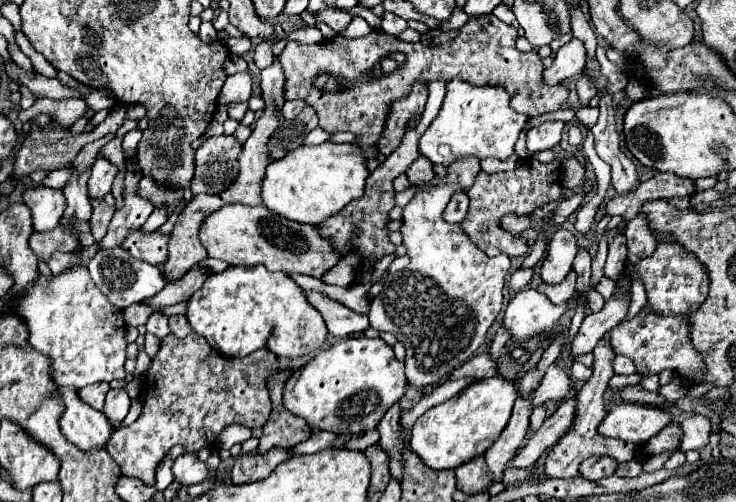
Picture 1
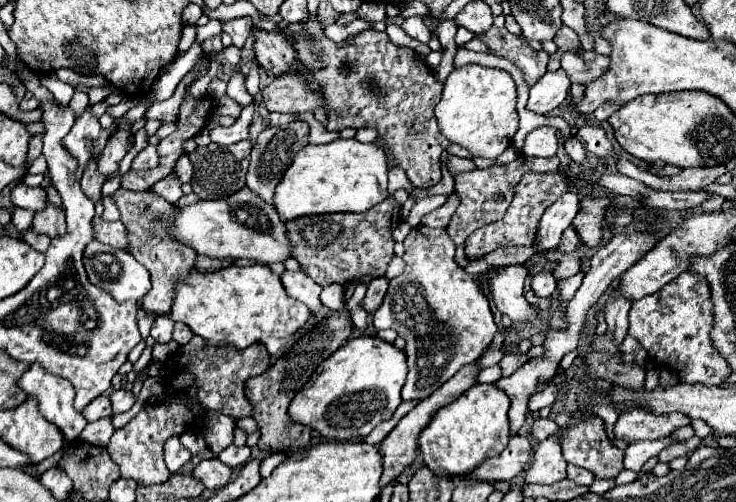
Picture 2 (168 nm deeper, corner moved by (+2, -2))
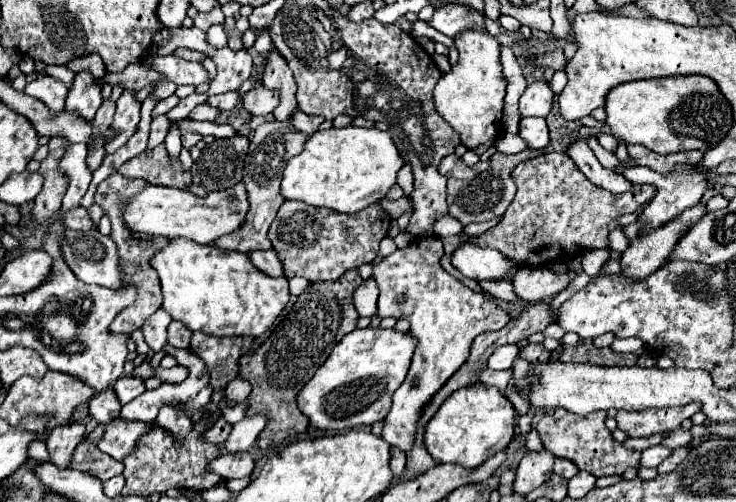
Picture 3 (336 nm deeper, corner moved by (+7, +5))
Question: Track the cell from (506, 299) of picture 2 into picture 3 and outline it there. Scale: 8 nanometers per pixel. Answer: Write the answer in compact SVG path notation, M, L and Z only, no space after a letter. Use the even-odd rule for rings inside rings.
M462 243L452 253L452 265L464 275L474 281L482 279L504 279L508 271L514 267L502 253L488 247L478 247L474 243Z

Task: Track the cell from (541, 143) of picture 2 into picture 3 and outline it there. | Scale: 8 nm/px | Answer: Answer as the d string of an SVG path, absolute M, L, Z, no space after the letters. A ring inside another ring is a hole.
M542 117L520 119L518 135L530 145L530 149L544 149L548 145L548 127Z

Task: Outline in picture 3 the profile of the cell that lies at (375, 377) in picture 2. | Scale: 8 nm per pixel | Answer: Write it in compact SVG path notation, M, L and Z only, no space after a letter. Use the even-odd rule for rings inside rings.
M382 327L354 329L332 349L324 365L304 385L302 393L298 393L298 407L302 409L302 413L308 415L312 427L324 431L344 431L344 429L354 429L362 425L372 425L376 421L384 421L392 405L392 395L402 385L408 373L414 349L416 349L416 339L408 331L400 333L396 329L382 329Z

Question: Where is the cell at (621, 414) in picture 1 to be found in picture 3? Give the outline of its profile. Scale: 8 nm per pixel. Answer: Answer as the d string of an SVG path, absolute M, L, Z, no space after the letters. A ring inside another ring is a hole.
M688 403L678 407L654 407L646 411L618 411L618 429L626 431L630 437L648 437L656 433L674 431L684 419L690 419L700 411L700 403Z

